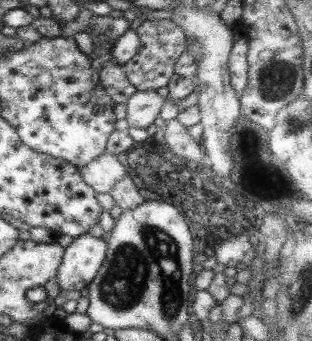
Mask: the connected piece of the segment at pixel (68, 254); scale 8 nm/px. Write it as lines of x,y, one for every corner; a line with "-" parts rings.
86,233
74,238
64,248
60,267
56,271
56,286
60,291
86,290
106,257
105,240

